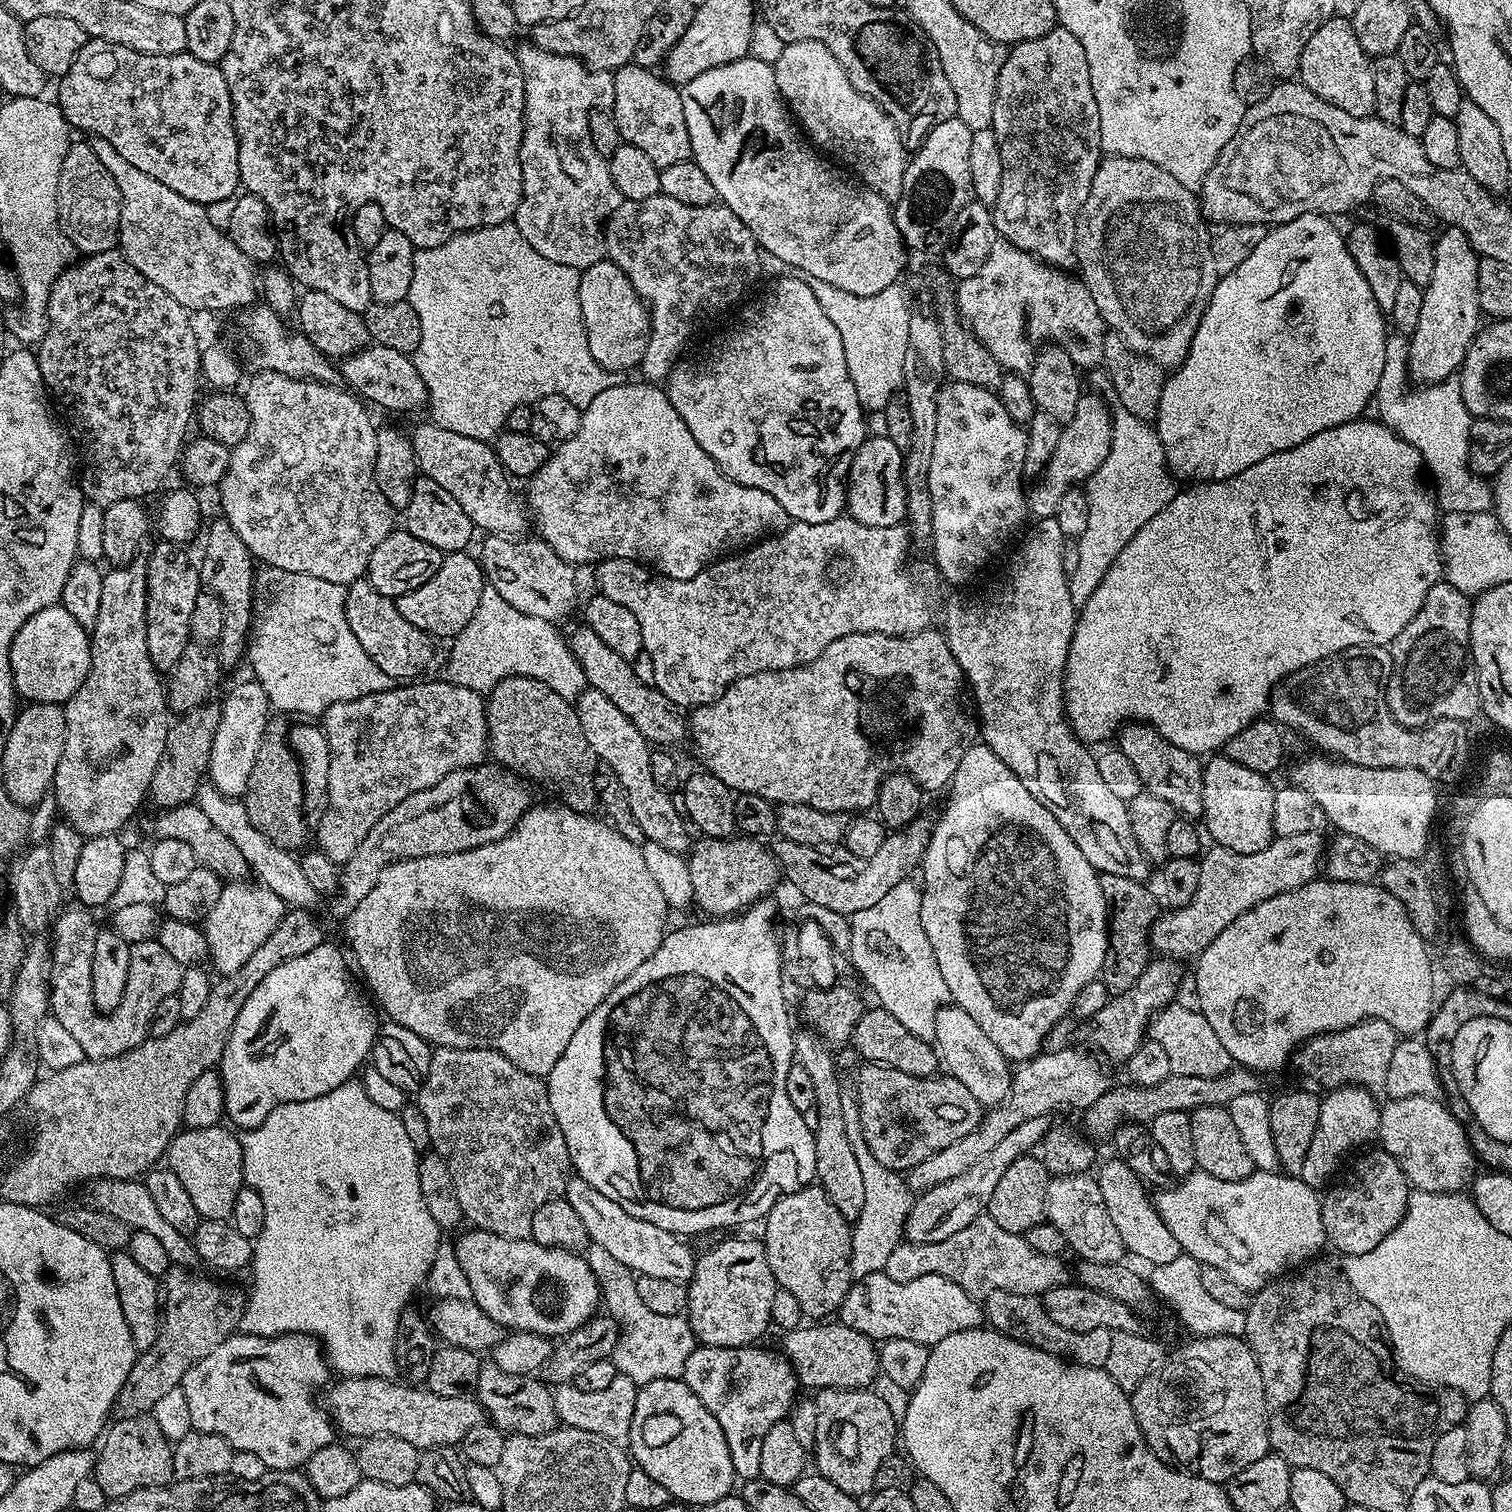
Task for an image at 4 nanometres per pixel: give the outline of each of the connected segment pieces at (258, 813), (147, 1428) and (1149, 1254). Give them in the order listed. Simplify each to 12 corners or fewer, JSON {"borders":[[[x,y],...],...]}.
{"borders":[[[269,717],[240,800],[256,830],[305,842],[302,768]],[[151,1414],[105,1431],[94,1475],[110,1498],[173,1479],[173,1445]],[[1125,1160],[1098,1173],[1102,1198],[1129,1253],[1174,1262],[1180,1243]]]}

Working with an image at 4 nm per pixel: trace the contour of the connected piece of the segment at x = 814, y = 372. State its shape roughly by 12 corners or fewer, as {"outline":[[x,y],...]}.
{"outline":[[784,276],[666,391],[734,482],[845,511],[866,413]]}

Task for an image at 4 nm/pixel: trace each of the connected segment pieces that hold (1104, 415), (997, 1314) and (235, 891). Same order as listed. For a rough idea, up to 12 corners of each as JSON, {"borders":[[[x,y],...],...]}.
{"borders":[[[1081,395],[1057,449],[1026,492],[1033,517],[1055,516],[1110,454],[1112,412]],[[994,1290],[987,1323],[1069,1364],[1103,1368],[1111,1328],[1066,1330],[1039,1296]],[[259,882],[225,883],[202,922],[210,964],[234,974],[286,905]]]}

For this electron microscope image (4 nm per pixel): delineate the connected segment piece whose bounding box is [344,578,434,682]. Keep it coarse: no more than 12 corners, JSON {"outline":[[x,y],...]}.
{"outline":[[368,579],[347,585],[350,630],[382,674],[408,682],[433,637]]}

